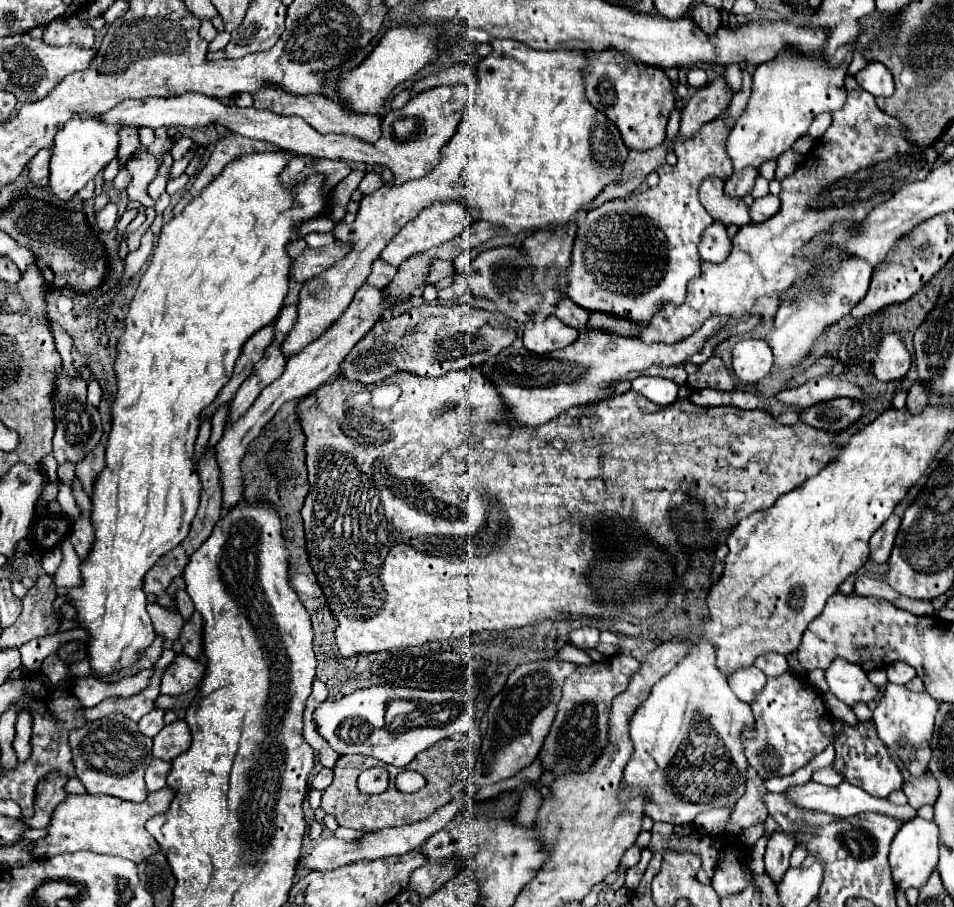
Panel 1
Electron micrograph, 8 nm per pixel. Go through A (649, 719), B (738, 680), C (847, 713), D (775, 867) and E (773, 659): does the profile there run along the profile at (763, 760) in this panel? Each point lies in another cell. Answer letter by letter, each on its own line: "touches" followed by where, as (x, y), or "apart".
A: touches (741, 733)
B: touches (760, 690)
C: touches (826, 706)
D: apart
E: touches (778, 674)

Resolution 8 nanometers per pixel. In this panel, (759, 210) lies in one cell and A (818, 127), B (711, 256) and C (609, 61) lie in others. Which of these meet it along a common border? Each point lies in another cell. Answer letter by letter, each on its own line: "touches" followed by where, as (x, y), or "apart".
A: apart
B: apart
C: apart

